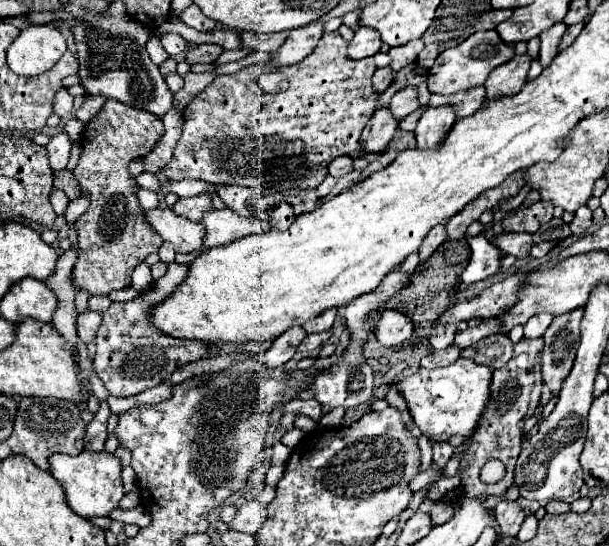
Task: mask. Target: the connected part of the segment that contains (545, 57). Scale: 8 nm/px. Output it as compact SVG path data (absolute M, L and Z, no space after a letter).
M557 23L555 27L551 27L551 31L545 31L541 35L541 51L539 51L541 67L551 65L551 61L559 53L559 43L561 43L561 37L563 37L565 29L567 29L565 23Z

